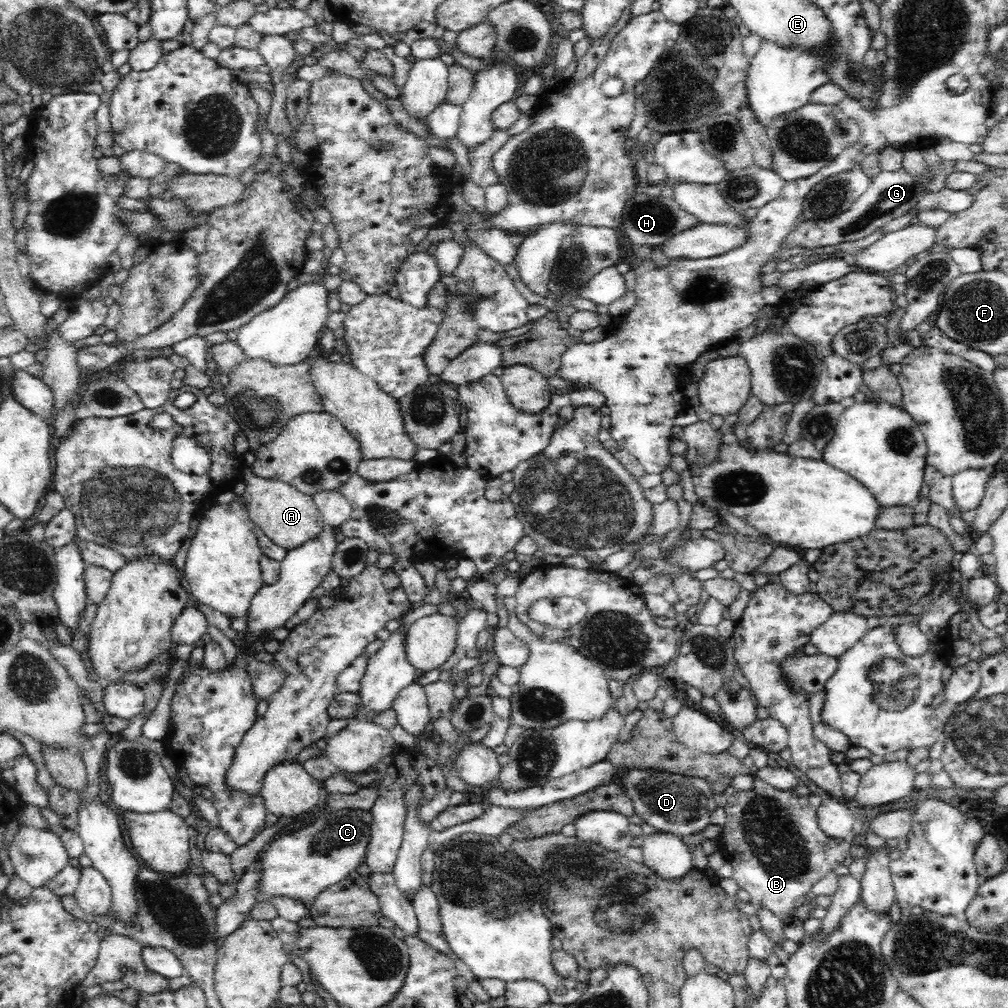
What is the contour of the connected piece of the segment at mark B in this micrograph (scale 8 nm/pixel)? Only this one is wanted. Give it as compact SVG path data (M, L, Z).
M756 778L752 790L736 791L724 806L726 824L718 841L725 860L733 866L731 877L739 888L748 891L751 904L755 907L767 908L782 920L793 917L797 910L794 902L800 896L808 894L816 882L842 865L844 859L850 856L851 843L846 843L844 839L832 838L824 833L818 827L816 812L808 804L808 798L797 795L793 789L778 790Z

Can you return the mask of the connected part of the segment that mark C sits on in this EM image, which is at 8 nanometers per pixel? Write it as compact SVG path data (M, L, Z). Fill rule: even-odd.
M342 808L325 814L312 825L272 840L264 846L264 854L258 858L260 884L256 902L269 903L272 897L286 896L302 901L310 909L318 894L344 880L364 862L372 822L368 810Z

